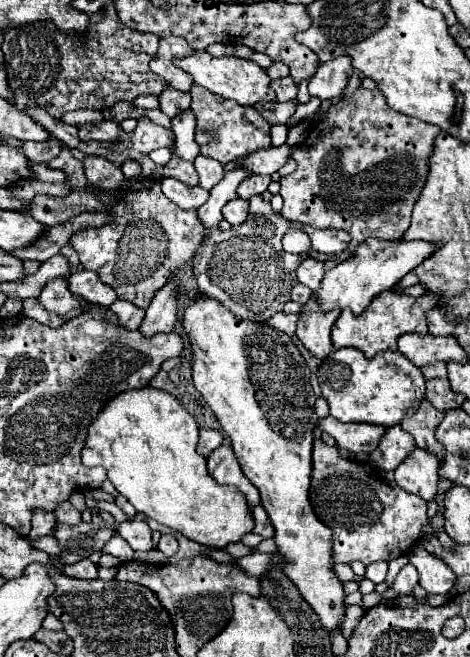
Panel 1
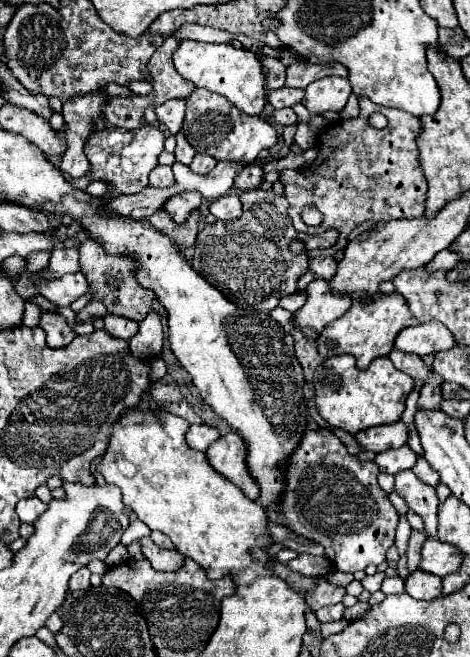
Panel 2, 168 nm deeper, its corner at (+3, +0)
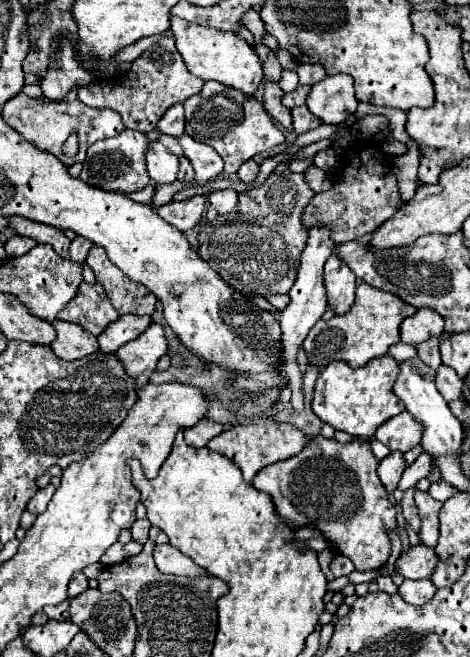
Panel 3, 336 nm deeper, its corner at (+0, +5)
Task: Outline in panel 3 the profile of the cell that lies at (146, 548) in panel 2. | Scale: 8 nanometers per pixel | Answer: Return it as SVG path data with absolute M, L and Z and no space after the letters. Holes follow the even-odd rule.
M158 544L154 548L154 560L160 572L176 574L176 576L210 576L202 568L198 568L188 556L178 552L178 548L170 544Z

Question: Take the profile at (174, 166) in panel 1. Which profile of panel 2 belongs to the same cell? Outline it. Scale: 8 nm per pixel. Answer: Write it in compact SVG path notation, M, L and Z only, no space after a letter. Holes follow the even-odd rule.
M197 191L181 193L169 197L169 201L164 204L164 208L171 215L171 218L180 224L185 222L185 217L191 209L199 209L202 196Z

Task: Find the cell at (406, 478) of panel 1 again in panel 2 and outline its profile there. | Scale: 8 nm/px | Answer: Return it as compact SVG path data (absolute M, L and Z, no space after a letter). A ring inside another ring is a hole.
M409 469L395 475L395 491L407 501L409 509L413 509L417 515L423 517L427 535L435 537L437 535L437 507L439 507L435 489L419 481L419 477L415 477L415 473Z

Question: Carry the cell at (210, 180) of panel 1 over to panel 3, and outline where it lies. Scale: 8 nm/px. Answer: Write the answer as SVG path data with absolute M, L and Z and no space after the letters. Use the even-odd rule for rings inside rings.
M182 134L178 138L178 142L182 142L184 154L186 154L186 158L190 160L190 164L196 172L194 184L202 186L208 180L214 180L222 172L224 162L218 156L218 152L214 152L214 148L210 148L206 144L198 144L196 140L190 140L190 136L186 136L186 134Z

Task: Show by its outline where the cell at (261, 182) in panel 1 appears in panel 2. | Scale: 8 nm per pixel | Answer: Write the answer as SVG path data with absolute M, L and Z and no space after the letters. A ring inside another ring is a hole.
M257 163L243 169L243 173L239 173L239 177L235 177L235 189L239 189L239 191L257 189L261 183L263 183L263 169Z

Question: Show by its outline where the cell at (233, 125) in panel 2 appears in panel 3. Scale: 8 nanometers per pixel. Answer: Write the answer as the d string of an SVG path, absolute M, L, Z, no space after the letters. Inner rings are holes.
M206 82L198 96L184 102L186 108L186 134L198 142L210 144L224 158L224 172L236 174L236 170L250 158L284 142L282 130L268 116L262 102L248 98L244 92L224 86L220 82Z

